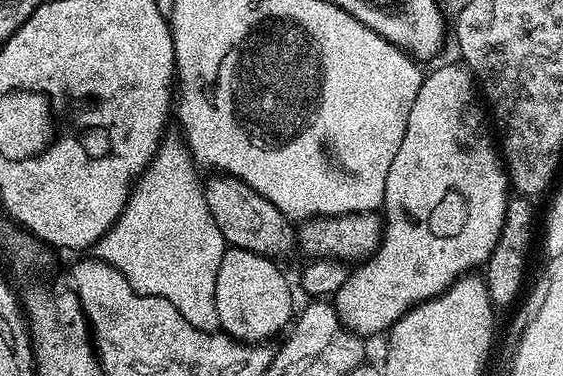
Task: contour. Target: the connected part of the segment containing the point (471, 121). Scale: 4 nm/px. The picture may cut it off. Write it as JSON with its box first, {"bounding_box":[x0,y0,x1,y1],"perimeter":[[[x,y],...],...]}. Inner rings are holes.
{"bounding_box":[333,62,509,337],"perimeter":[[[462,62],[447,63],[444,67],[437,68],[432,75],[430,72],[424,78],[421,89],[417,93],[417,101],[413,101],[413,109],[409,109],[409,121],[405,125],[405,137],[401,137],[401,149],[397,149],[397,157],[393,157],[393,165],[389,165],[389,177],[385,177],[385,197],[381,208],[381,215],[385,220],[383,240],[380,241],[379,248],[376,249],[374,255],[362,262],[357,271],[352,270],[348,274],[345,285],[341,285],[341,289],[337,289],[337,293],[333,297],[333,306],[339,319],[344,327],[349,328],[356,335],[368,337],[367,335],[381,334],[380,336],[382,336],[384,333],[390,332],[391,326],[406,311],[412,311],[417,304],[423,303],[427,299],[436,299],[442,291],[448,291],[458,279],[482,268],[493,253],[493,249],[497,245],[497,237],[501,237],[501,229],[505,221],[505,209],[509,198],[509,176],[500,152],[497,150],[496,140],[493,135],[493,140],[491,140],[491,135],[487,132],[487,123],[483,120],[482,110],[484,111],[484,108],[481,106],[481,99],[477,94],[476,80]]]}

